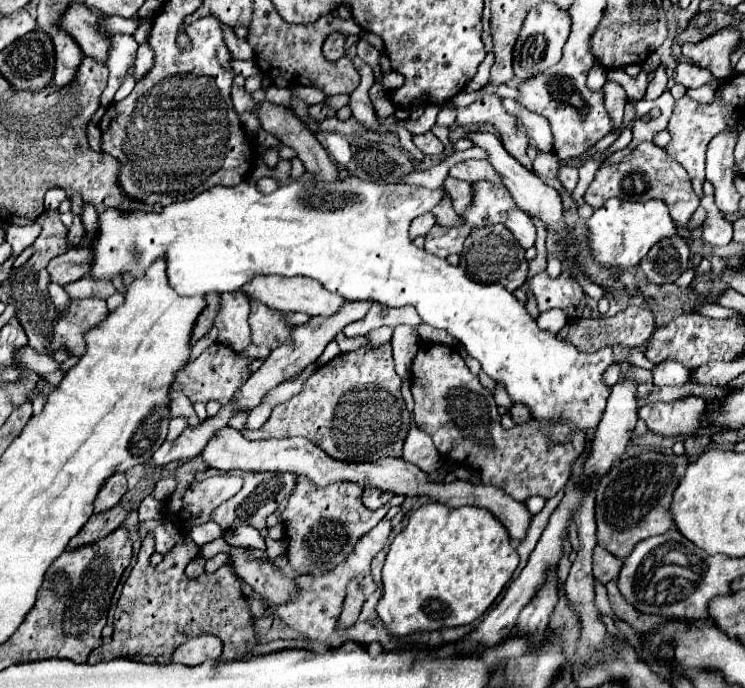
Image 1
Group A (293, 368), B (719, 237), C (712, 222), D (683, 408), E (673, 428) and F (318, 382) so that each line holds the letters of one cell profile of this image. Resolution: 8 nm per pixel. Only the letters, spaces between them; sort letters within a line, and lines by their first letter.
A
B C
D E
F

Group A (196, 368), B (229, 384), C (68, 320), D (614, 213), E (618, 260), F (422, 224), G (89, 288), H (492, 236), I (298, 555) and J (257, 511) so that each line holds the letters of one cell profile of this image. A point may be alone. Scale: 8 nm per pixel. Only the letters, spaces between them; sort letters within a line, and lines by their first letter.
A B
C
D E
F
G
H
I
J

